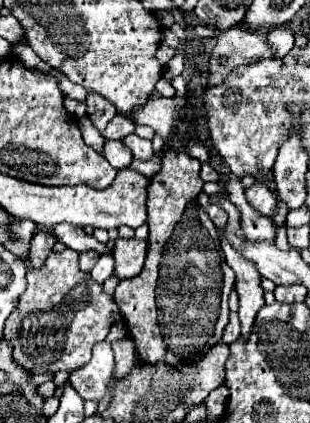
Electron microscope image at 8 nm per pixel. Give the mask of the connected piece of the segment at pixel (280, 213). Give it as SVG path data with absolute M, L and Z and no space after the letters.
M275 196L275 198L277 198L277 208L275 208L271 220L273 220L273 226L275 226L275 230L277 230L277 228L285 226L285 222L287 222L287 214L289 214L289 208L287 208L287 204L285 204L283 200L279 200L279 196Z

